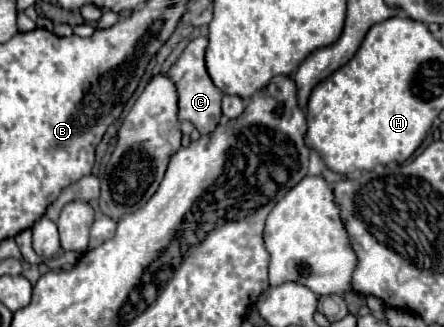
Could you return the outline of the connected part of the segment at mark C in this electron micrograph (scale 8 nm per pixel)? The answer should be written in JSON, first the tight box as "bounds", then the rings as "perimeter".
{"bounds":[167,36,223,134],"perimeter":[[[205,36],[193,38],[183,48],[181,56],[171,64],[169,74],[167,74],[177,88],[179,120],[193,124],[193,128],[197,128],[199,134],[211,134],[217,128],[217,124],[221,120],[221,98],[223,98],[223,92],[213,84],[211,76],[207,74],[205,48],[207,48],[207,38]]]}

